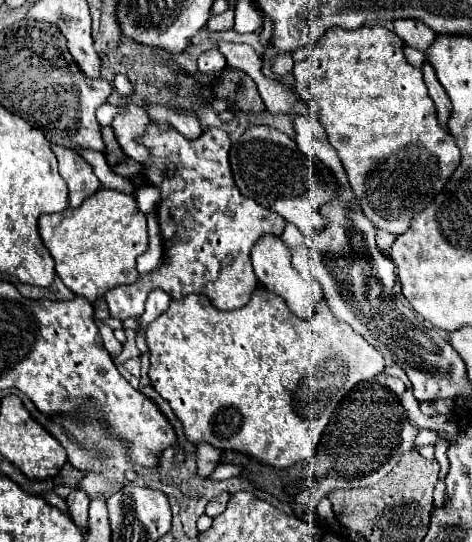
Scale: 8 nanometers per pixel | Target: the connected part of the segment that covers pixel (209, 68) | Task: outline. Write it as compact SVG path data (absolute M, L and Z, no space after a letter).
M209 49L199 57L199 71L201 73L207 73L207 75L219 73L219 71L223 71L223 67L225 67L225 57L217 49Z

